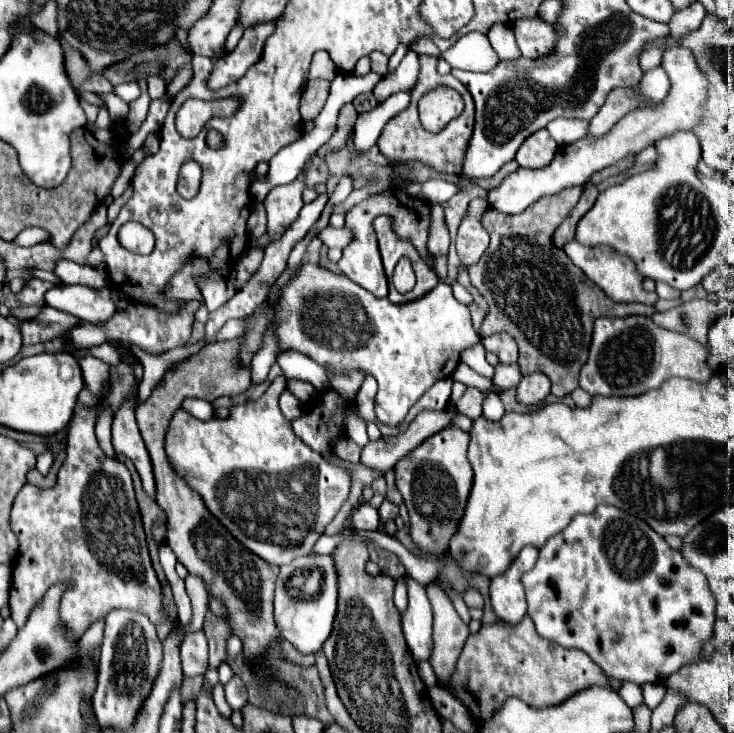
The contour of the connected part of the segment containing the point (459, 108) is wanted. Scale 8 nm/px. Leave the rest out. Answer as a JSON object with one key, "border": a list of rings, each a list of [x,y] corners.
{"border":[[[438,86],[420,100],[420,122],[428,132],[436,132],[450,120],[458,117],[464,109],[462,96],[452,88]]]}

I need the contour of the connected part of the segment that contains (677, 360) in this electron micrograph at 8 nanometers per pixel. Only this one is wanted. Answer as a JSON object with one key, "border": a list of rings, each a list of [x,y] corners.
{"border":[[[648,316],[598,318],[594,324],[588,362],[580,370],[580,388],[600,396],[640,396],[672,376],[706,382],[712,370],[706,364],[708,350],[686,334],[656,326]]]}

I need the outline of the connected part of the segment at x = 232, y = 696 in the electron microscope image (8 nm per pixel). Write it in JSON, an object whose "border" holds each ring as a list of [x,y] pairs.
{"border":[[[232,676],[232,680],[224,686],[224,690],[226,690],[226,702],[232,706],[232,710],[242,710],[242,706],[248,700],[248,692],[242,678]]]}

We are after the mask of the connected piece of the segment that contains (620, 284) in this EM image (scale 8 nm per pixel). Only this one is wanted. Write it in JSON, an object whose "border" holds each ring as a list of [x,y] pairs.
{"border":[[[570,240],[564,246],[564,252],[570,256],[570,260],[594,282],[598,284],[606,296],[610,296],[614,302],[640,302],[640,304],[656,304],[658,296],[656,292],[646,292],[642,288],[642,276],[636,272],[634,262],[618,252],[610,252],[608,246],[596,246],[596,248],[588,248],[578,244],[576,240]]]}

